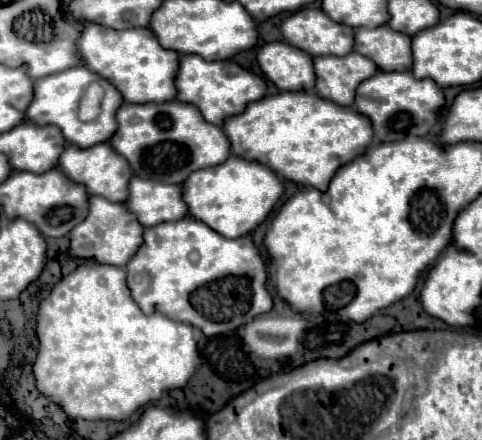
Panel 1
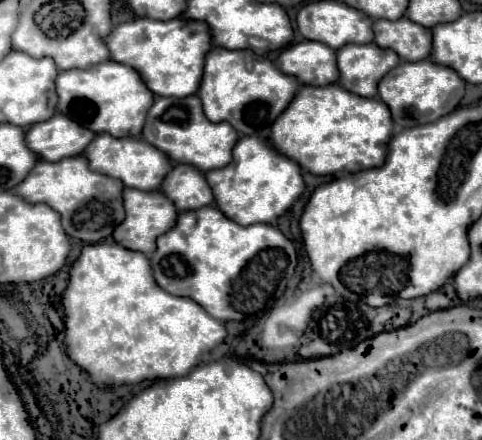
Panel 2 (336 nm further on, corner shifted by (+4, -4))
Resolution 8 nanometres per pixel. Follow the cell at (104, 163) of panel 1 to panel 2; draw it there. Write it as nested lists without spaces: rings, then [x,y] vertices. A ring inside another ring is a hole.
[[[98,133],[94,141],[86,147],[84,157],[88,159],[90,169],[98,169],[98,173],[106,173],[108,177],[120,179],[124,187],[140,189],[140,191],[154,191],[160,187],[164,175],[172,169],[170,161],[166,161],[164,153],[158,153],[152,145],[146,145],[146,141],[136,137],[110,137],[108,133]]]

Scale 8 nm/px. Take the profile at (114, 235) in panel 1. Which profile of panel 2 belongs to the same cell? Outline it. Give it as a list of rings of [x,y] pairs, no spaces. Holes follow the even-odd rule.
[[[124,189],[124,209],[126,209],[126,217],[120,225],[116,225],[112,237],[116,243],[120,243],[126,249],[132,251],[140,251],[146,257],[150,257],[154,253],[154,245],[156,245],[156,237],[166,233],[166,229],[170,229],[170,225],[174,225],[176,221],[176,207],[172,205],[172,201],[168,201],[160,191],[138,191],[138,189]]]

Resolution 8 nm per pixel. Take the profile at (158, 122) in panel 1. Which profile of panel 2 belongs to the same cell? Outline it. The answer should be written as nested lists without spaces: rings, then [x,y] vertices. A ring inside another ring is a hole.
[[[198,95],[194,97],[156,97],[148,109],[146,123],[142,129],[142,139],[158,147],[172,163],[184,163],[200,169],[202,173],[210,169],[220,169],[230,163],[232,149],[238,141],[238,133],[230,123],[212,123],[202,113],[202,103]]]

